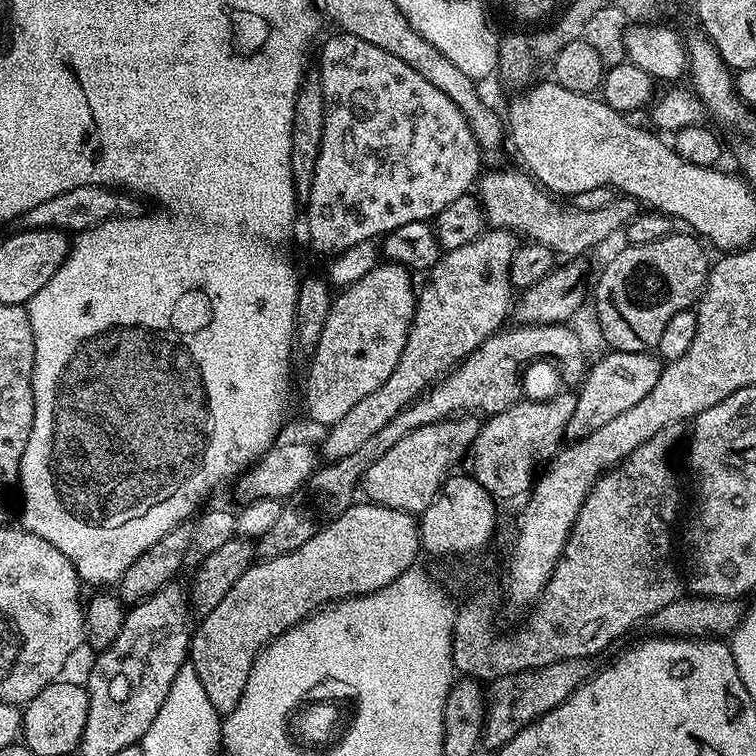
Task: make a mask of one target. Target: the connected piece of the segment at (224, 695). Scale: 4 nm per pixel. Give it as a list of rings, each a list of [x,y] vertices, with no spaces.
[[[353,503],[340,516],[327,521],[293,553],[253,562],[246,574],[230,586],[226,598],[214,610],[203,613],[204,621],[197,628],[195,625],[190,636],[190,663],[214,710],[226,714],[238,706],[256,655],[273,636],[280,636],[335,601],[390,586],[394,578],[417,563],[416,555],[422,552],[417,517],[410,512],[361,503]]]

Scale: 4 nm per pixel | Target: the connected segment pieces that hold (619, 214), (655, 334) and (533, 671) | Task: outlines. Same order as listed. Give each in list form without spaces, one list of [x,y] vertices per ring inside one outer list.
[[[485,171],[479,177],[478,199],[480,207],[484,209],[484,219],[492,228],[505,228],[508,232],[516,233],[517,237],[527,238],[533,244],[548,246],[560,258],[583,257],[583,252],[590,251],[595,244],[610,239],[615,232],[623,233],[624,226],[642,211],[640,201],[623,194],[617,195],[610,206],[599,210],[578,210],[574,206],[559,208],[555,204],[557,201],[527,171],[519,171]]]
[[[673,234],[658,238],[658,242],[628,244],[601,270],[596,284],[596,320],[609,349],[652,352],[658,338],[662,338],[666,322],[699,301],[708,280],[710,259],[704,253],[705,245],[695,235],[687,235]]]
[[[563,660],[554,662],[550,666],[531,668],[526,672],[510,674],[491,681],[486,688],[486,707],[484,709],[484,739],[483,747],[498,750],[514,734],[542,718],[550,710],[558,707],[563,700],[570,698],[574,690],[581,688],[584,681],[593,675],[588,660]]]

